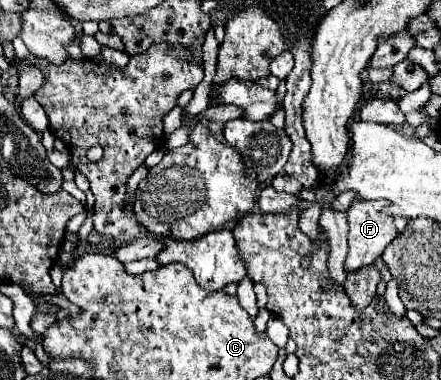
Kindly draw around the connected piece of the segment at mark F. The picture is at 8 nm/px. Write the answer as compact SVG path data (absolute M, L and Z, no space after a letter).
M357 201L345 211L349 221L349 253L345 269L357 271L373 265L385 247L397 237L393 217L385 215L381 211L383 207L385 201Z

